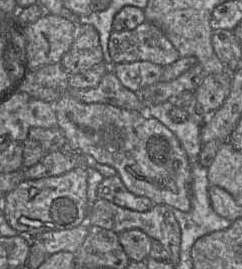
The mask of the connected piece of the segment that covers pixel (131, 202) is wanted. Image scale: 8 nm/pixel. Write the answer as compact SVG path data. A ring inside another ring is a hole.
M119 175L105 177L97 189L99 198L137 212L146 212L155 205L149 198L131 193L121 181Z

